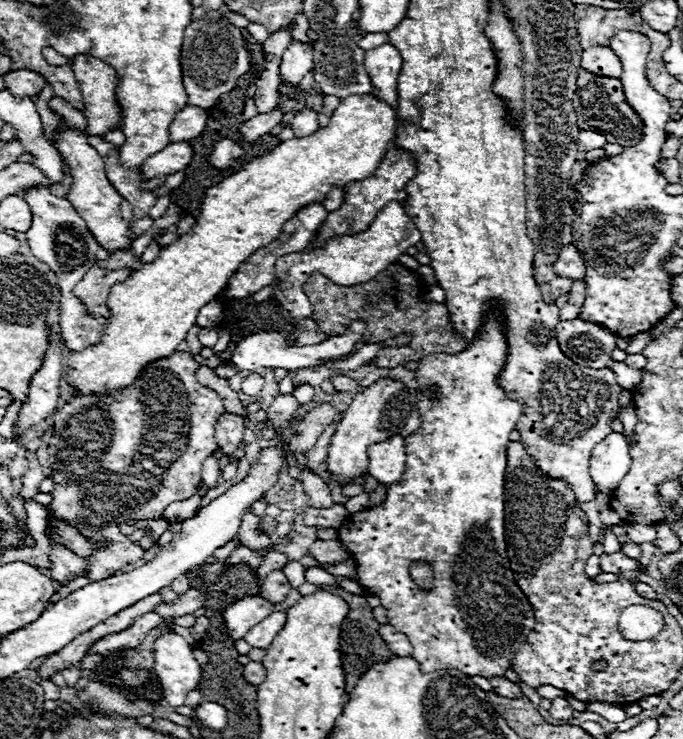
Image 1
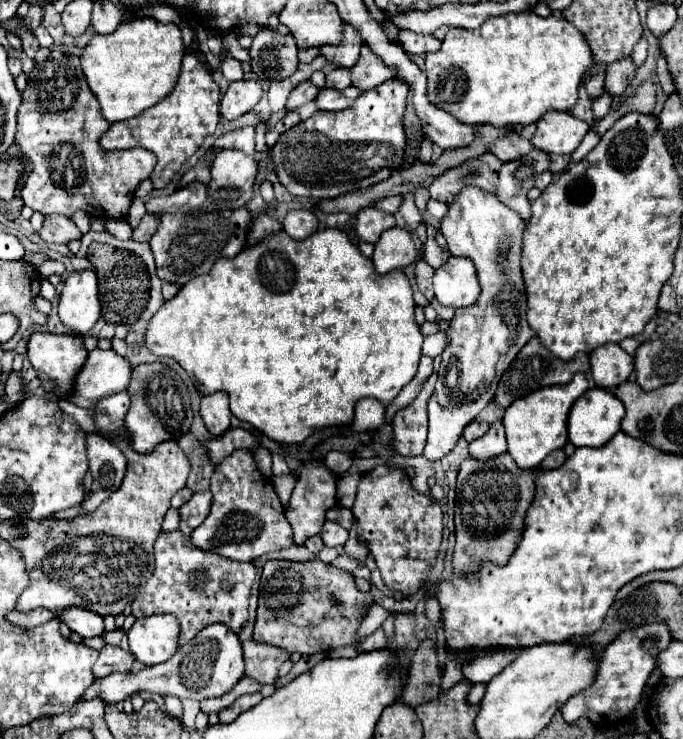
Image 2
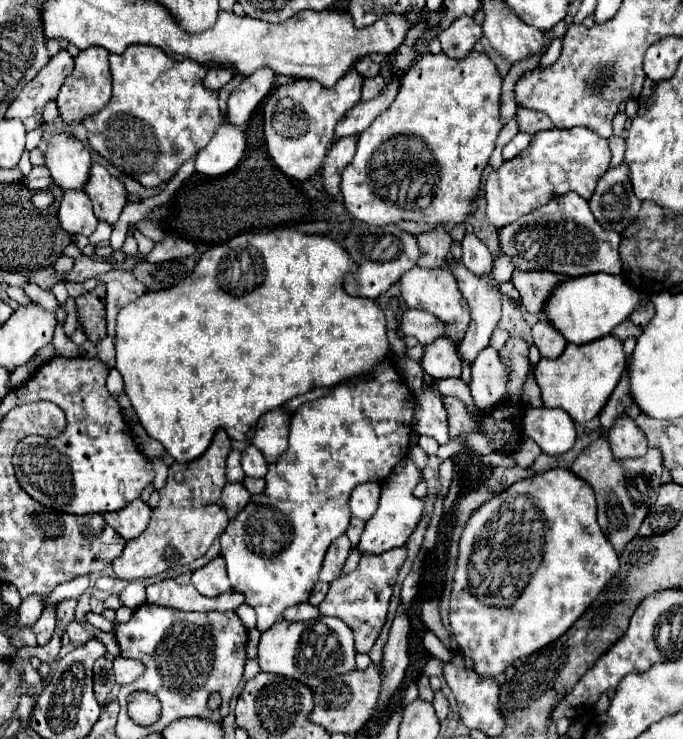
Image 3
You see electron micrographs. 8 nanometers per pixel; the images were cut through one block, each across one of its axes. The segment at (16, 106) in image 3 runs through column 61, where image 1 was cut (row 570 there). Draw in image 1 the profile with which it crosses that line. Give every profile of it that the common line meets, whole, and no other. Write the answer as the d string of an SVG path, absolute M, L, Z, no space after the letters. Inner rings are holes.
M52 544L50 562L52 562L50 578L56 580L60 586L66 586L70 580L74 580L78 576L84 576L86 568L88 568L88 564L86 564L84 558L76 556L74 552L66 550L60 544Z

